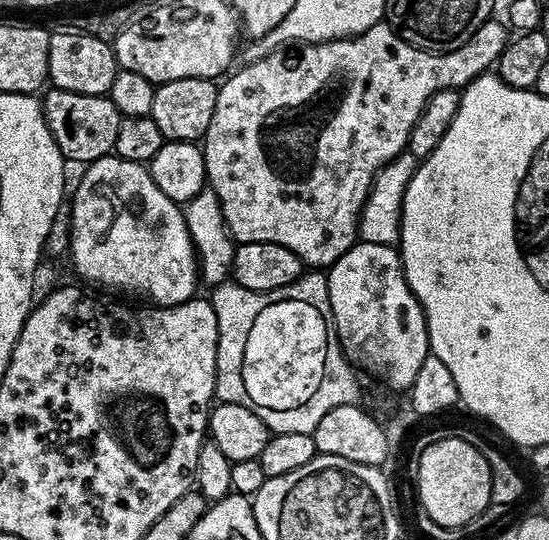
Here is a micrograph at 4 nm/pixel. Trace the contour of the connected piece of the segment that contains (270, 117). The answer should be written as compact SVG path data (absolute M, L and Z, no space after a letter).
M490 19L481 24L479 31L475 31L475 35L471 35L471 39L463 43L463 47L452 49L449 53L430 53L427 49L416 49L411 43L404 41L392 25L378 23L367 31L356 33L354 37L301 43L296 47L278 47L263 59L242 64L238 73L230 72L220 82L215 99L215 115L211 115L211 123L203 138L207 185L219 199L219 207L225 226L229 229L229 236L237 243L279 243L279 247L295 251L295 255L299 255L301 264L305 267L328 267L336 263L358 240L365 196L373 186L378 171L384 169L390 161L394 161L400 153L406 152L411 127L415 127L423 107L427 107L427 99L431 99L431 95L435 95L435 91L440 89L460 90L496 66L498 57L511 40L510 30L502 22L501 25L497 19Z

